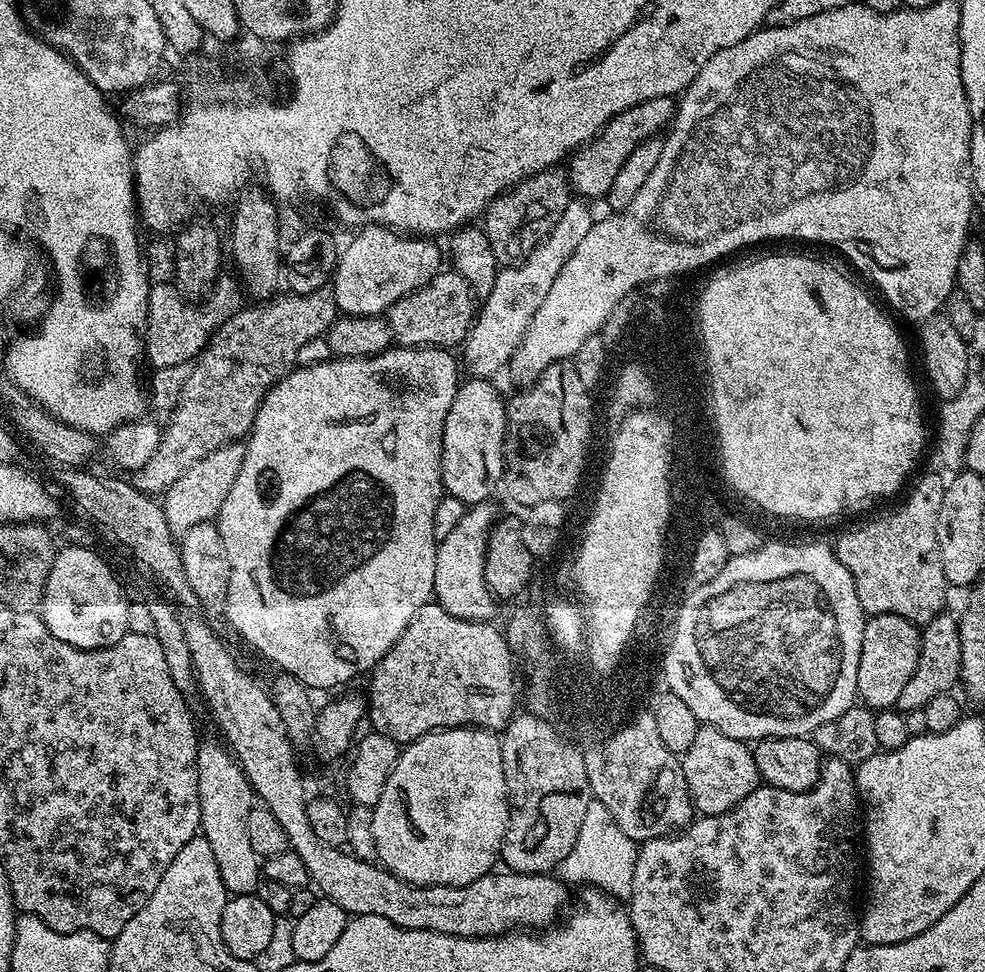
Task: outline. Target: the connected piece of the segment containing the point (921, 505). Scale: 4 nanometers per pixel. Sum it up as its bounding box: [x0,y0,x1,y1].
[834,471,950,626]

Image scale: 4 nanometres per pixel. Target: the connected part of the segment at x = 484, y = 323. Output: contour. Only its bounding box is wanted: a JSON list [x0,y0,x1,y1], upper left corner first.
[462,199,594,377]

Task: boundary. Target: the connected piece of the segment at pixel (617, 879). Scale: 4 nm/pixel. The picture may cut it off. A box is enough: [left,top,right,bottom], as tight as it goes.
[562,798,637,901]

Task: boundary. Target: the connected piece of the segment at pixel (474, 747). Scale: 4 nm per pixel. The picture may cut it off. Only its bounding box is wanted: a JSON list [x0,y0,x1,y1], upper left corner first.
[372,728,508,888]

